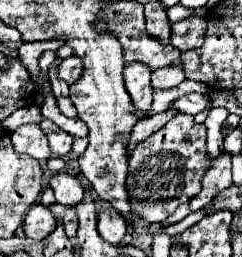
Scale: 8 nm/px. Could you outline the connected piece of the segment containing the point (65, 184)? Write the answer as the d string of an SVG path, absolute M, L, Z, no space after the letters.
M67 171L55 173L49 181L53 193L55 193L55 201L61 205L77 205L83 199L83 187L79 183L79 179Z

